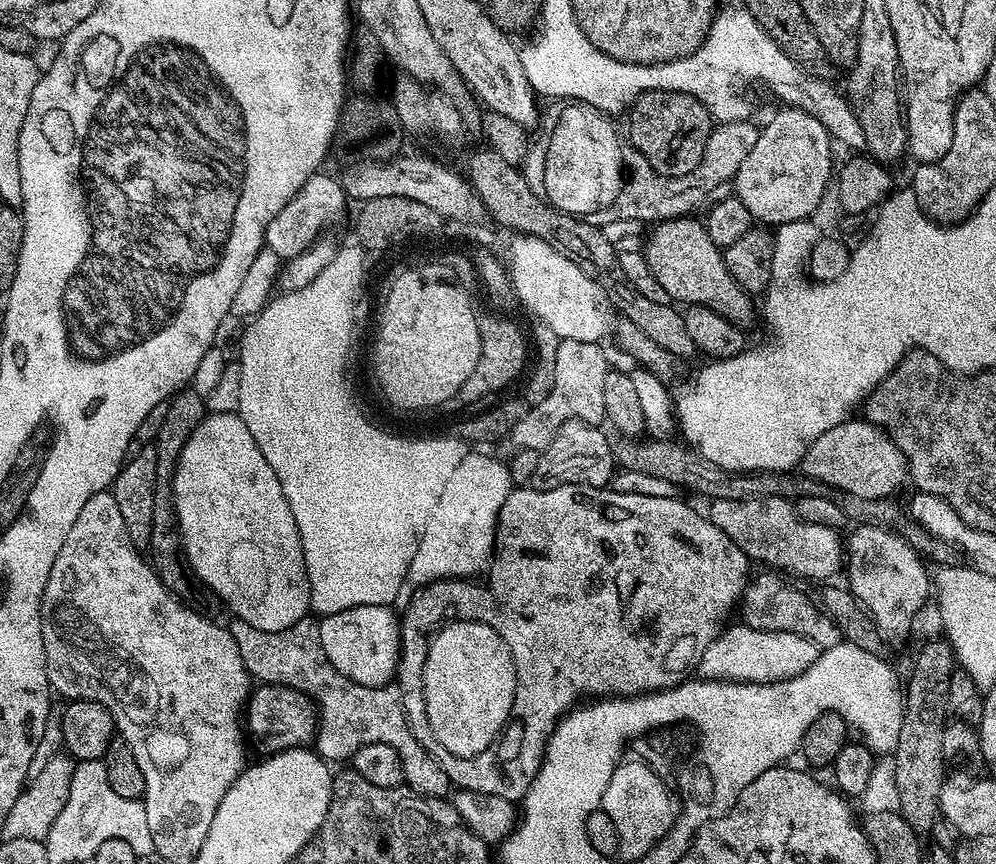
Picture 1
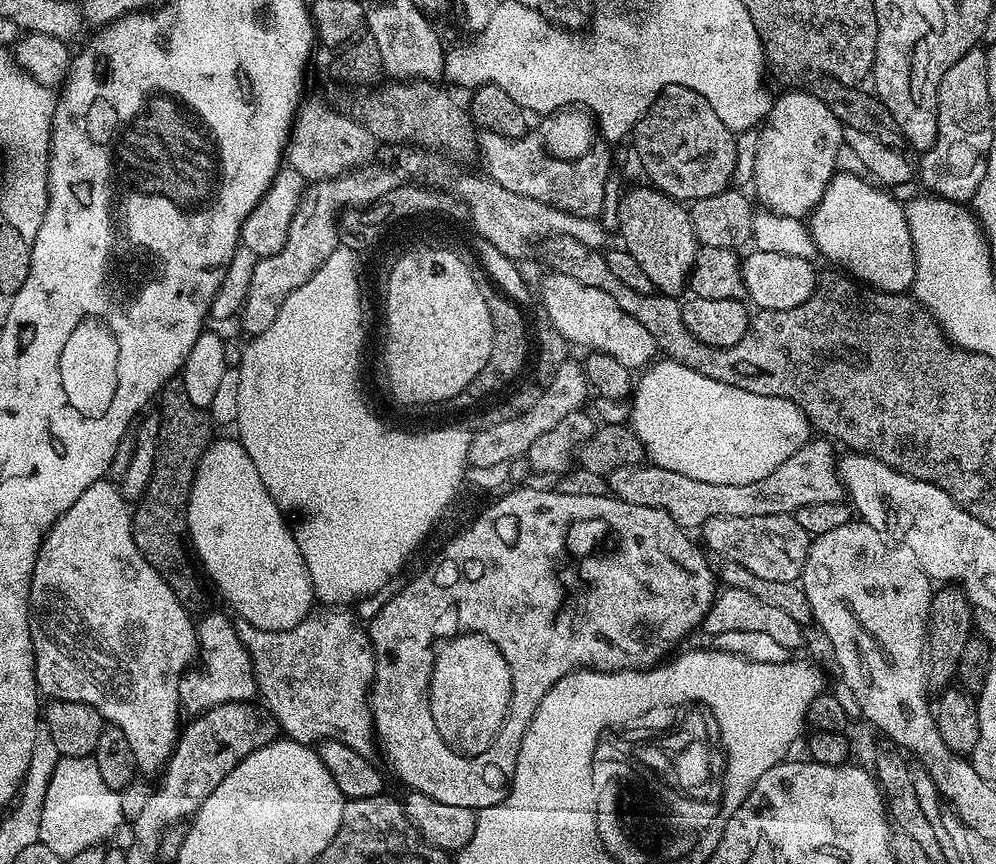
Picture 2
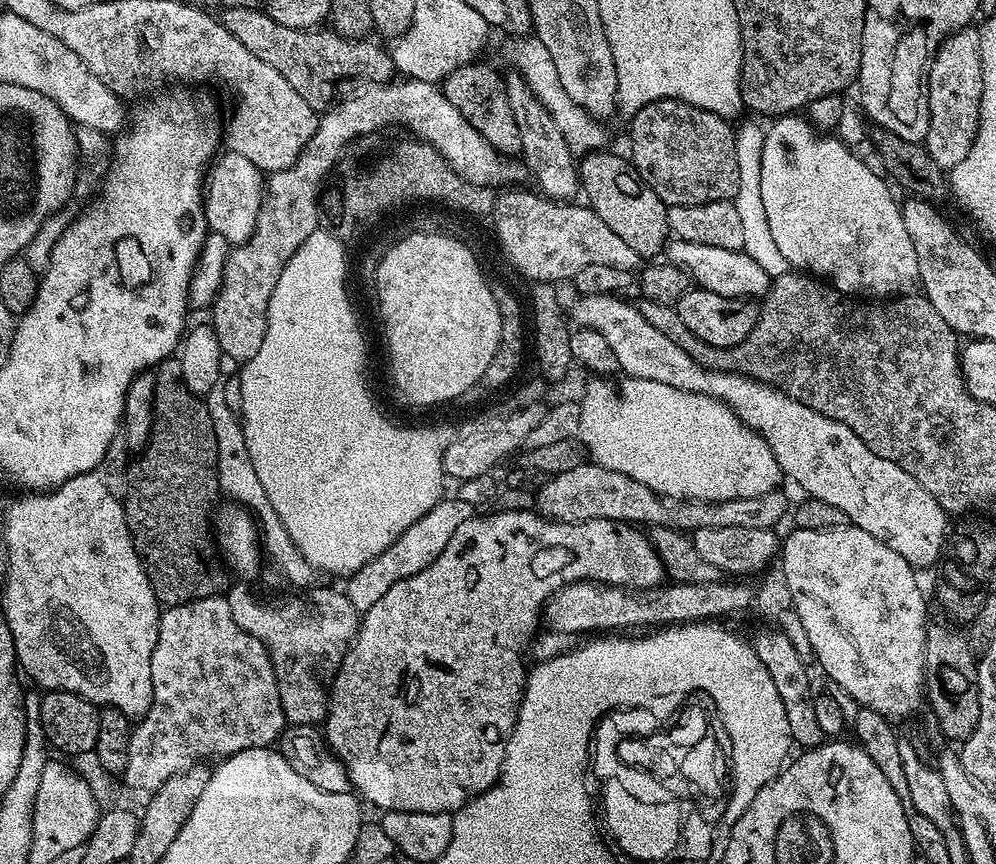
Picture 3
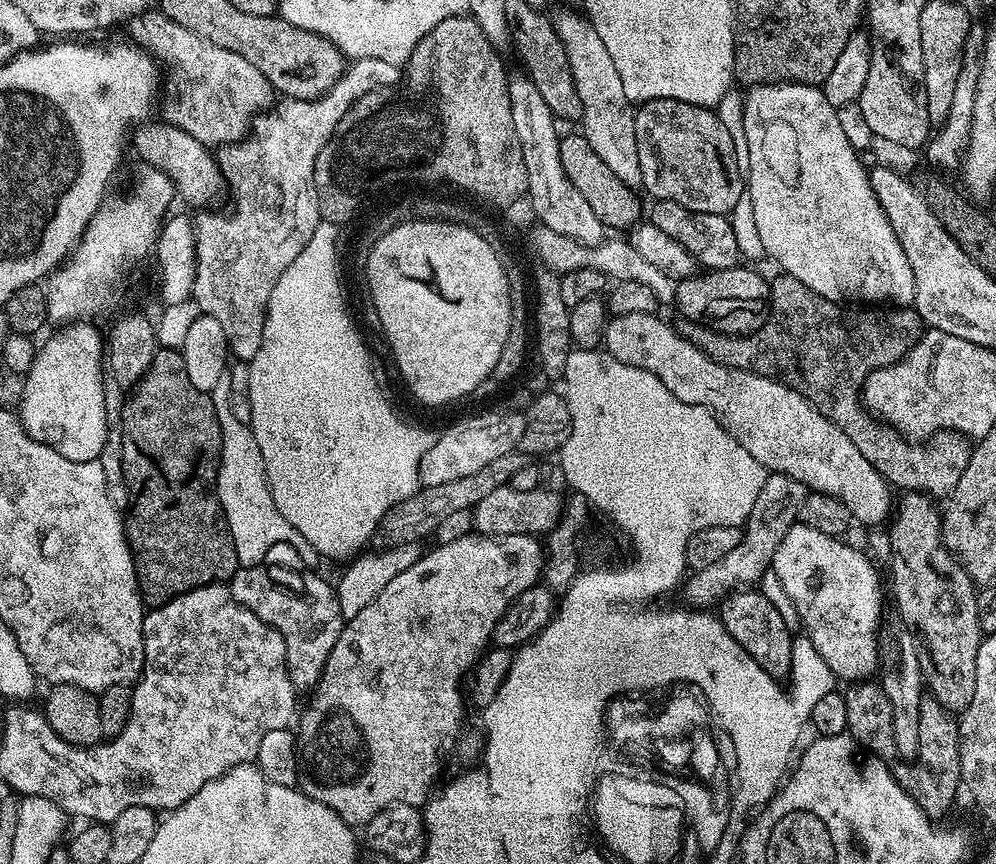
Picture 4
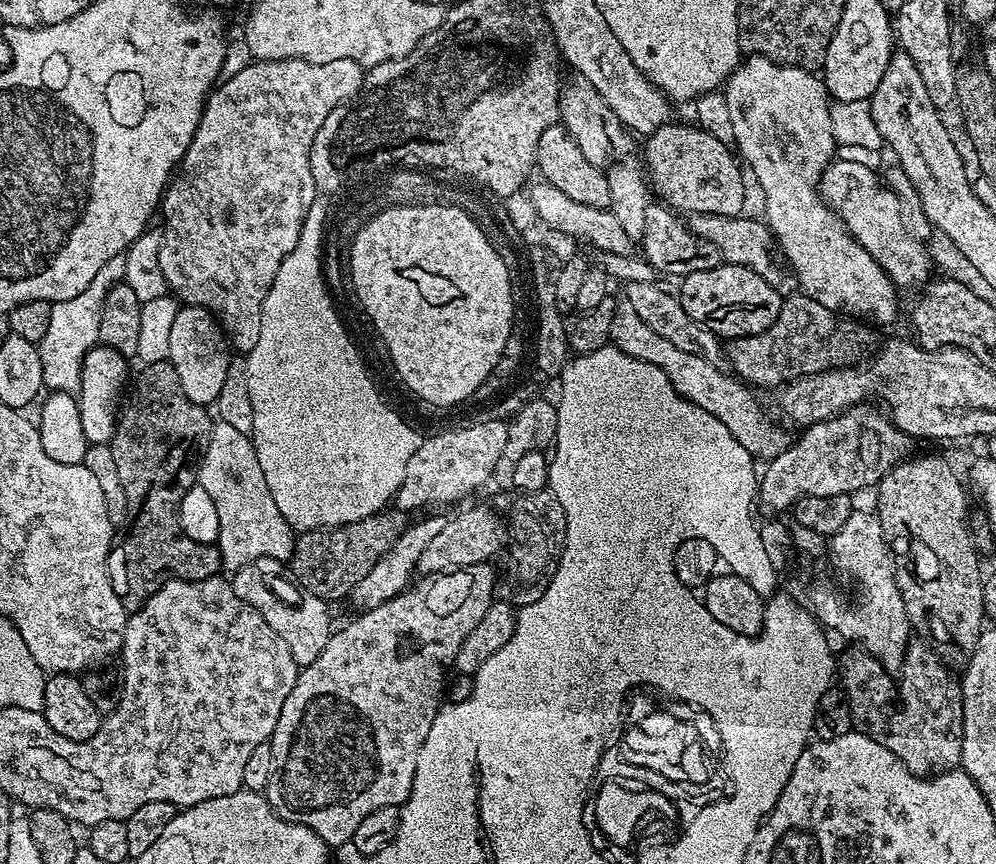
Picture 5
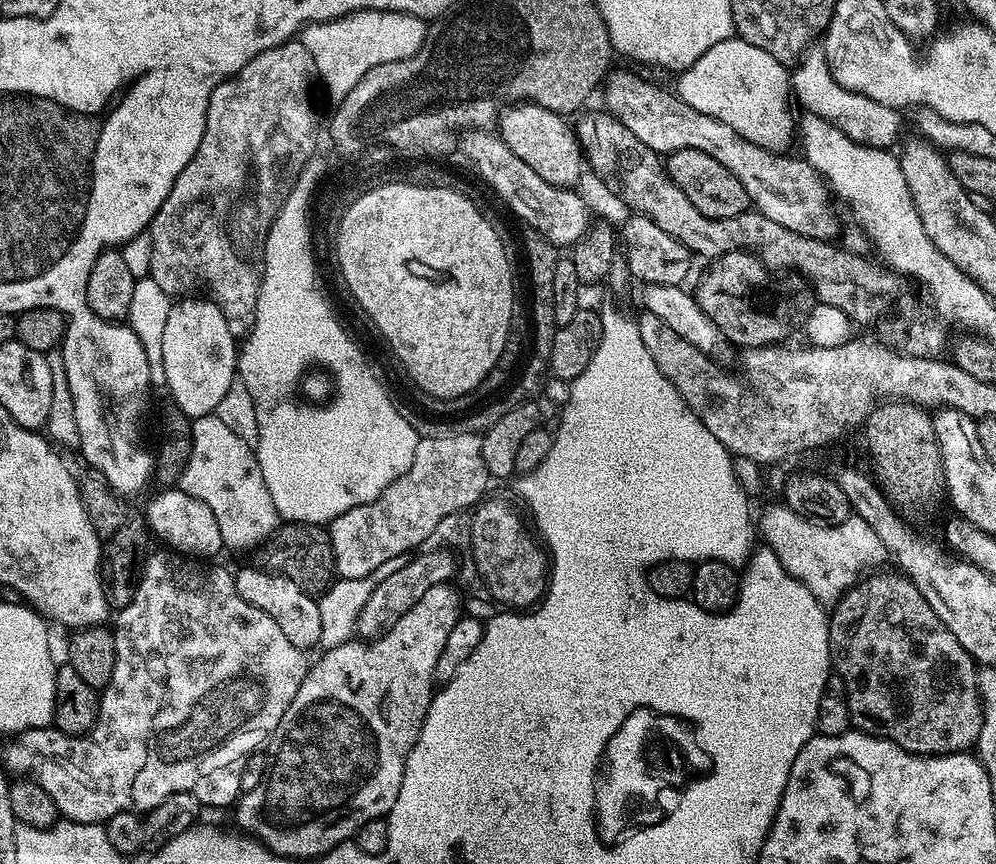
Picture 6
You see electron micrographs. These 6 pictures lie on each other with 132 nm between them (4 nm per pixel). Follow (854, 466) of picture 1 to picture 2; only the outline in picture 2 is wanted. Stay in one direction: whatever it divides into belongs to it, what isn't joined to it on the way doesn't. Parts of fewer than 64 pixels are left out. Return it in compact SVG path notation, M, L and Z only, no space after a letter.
M824 438L809 439L797 452L790 454L790 458L786 458L786 462L782 462L774 474L766 474L766 478L758 482L746 482L742 486L698 482L698 478L686 478L686 474L659 468L651 462L627 464L608 473L607 491L634 506L664 510L685 530L698 530L710 518L758 518L762 514L792 514L802 506L814 506L814 502L841 502L845 499L844 486L838 475L838 456L832 453L831 446Z

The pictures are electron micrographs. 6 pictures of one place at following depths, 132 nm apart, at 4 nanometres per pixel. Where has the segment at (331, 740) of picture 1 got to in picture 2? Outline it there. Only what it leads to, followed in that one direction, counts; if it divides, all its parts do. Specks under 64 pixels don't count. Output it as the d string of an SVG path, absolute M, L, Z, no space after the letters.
M316 606L313 607L311 612L306 614L306 618L302 618L302 622L298 622L298 626L294 626L290 630L282 630L281 632L267 632L261 628L255 628L250 622L242 619L237 619L235 625L238 638L242 638L242 642L252 659L252 669L254 670L256 691L259 699L263 701L268 711L276 717L279 731L287 739L297 740L300 744L312 746L317 742L323 742L325 740L337 740L340 743L345 743L348 747L352 747L355 751L364 754L368 752L368 743L374 740L372 705L370 703L370 681L372 681L376 673L376 658L372 655L367 631L362 627L362 624L360 628L359 622L348 612L351 611L345 610L340 606Z

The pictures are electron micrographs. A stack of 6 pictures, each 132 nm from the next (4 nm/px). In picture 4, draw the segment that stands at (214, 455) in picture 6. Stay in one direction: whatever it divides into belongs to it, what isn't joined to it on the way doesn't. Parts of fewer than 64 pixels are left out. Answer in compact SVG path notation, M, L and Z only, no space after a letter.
M227 375L218 378L218 386L211 392L214 410L218 414L218 426L222 430L220 462L216 465L214 495L224 511L230 534L234 538L234 550L238 550L238 562L242 568L254 568L265 563L271 548L285 544L296 555L296 560L304 568L312 568L318 561L316 549L278 514L270 486L266 478L266 466L262 462L262 450L254 438L251 427L234 418L231 410L231 382Z

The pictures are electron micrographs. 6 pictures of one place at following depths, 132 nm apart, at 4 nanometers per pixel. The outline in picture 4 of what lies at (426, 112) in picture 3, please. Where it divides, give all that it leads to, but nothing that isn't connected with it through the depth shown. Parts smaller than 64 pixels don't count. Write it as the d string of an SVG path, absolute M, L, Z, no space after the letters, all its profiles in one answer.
M362 56L349 64L352 65L323 94L315 98L281 99L280 105L277 103L271 110L255 117L247 138L223 149L224 157L221 155L218 163L227 191L232 191L232 213L223 216L220 212L204 210L194 220L196 273L190 299L200 307L203 315L215 318L222 325L229 353L243 362L251 362L258 354L258 346L262 346L264 319L268 313L274 282L278 282L278 278L282 278L282 270L286 270L286 266L290 266L290 262L302 254L302 246L310 242L310 234L314 234L318 226L320 207L318 190L314 186L314 162L336 129L337 117L332 116L332 112L343 114L350 110L352 103L359 96L365 95L364 80L380 80L394 72L393 65L378 58Z

